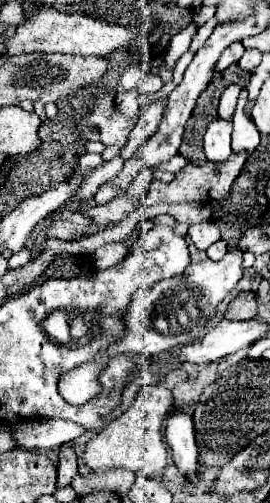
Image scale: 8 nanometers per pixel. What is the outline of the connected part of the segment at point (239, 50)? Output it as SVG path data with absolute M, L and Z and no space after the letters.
M233 42L227 50L223 50L223 54L221 54L221 58L217 60L217 64L213 66L213 72L221 72L221 70L225 70L229 64L235 64L241 56L243 56L243 44L241 42Z

